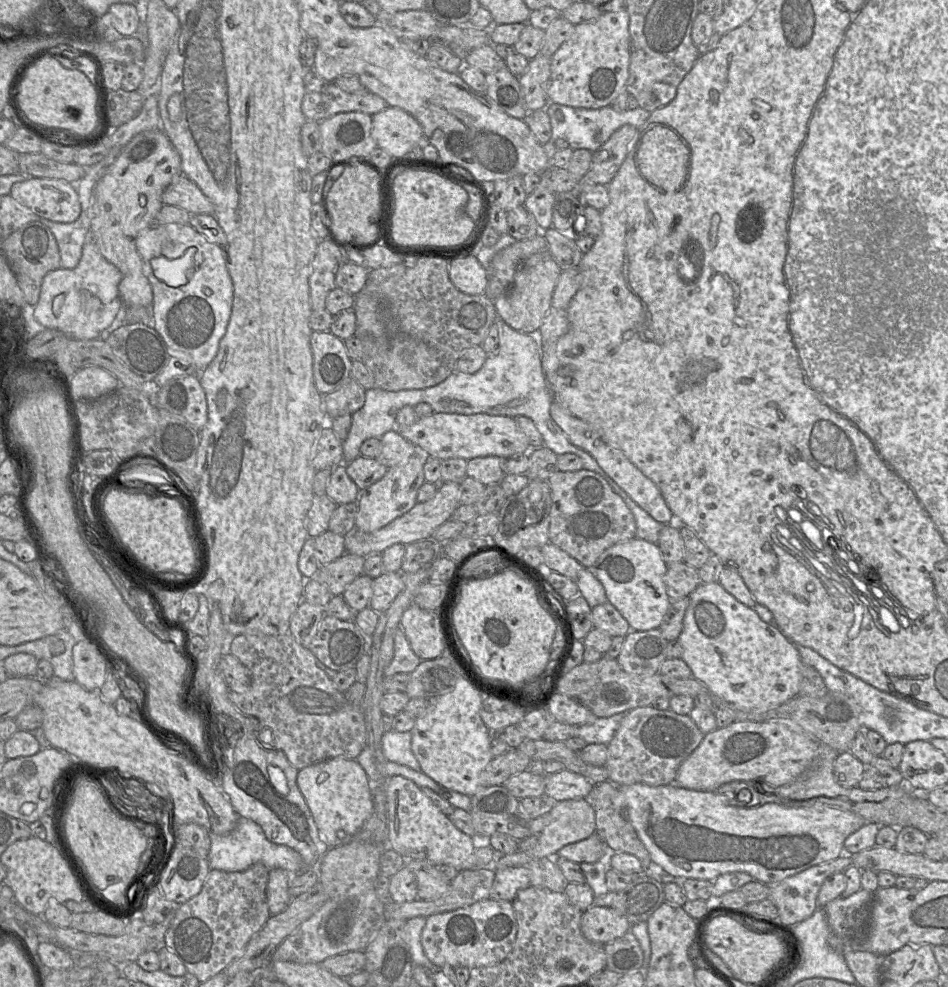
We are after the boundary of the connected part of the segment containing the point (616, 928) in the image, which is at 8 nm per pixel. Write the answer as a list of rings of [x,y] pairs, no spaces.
[[[592,905],[583,912],[580,928],[587,940],[606,945],[623,936],[631,926],[627,918],[612,907]]]

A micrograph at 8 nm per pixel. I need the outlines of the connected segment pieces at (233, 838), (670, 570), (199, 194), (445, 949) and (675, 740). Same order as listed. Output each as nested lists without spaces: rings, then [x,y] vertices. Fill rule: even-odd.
[[[239,817],[237,826],[230,833],[210,834],[210,838],[211,847],[208,859],[211,869],[240,872],[256,863],[264,864],[269,869],[281,868],[291,874],[300,873],[305,869],[304,862],[296,850],[271,842],[260,825],[249,818]]]
[[[685,562],[671,563],[667,565],[664,583],[670,599],[689,596],[700,584],[698,570]]]
[[[178,175],[164,190],[162,202],[192,214],[214,214],[214,206],[201,189],[185,175]]]
[[[488,898],[474,904],[426,918],[421,944],[435,967],[490,966],[502,962],[511,953],[517,934],[512,902]]]
[[[646,706],[623,713],[626,714],[607,745],[607,781],[617,786],[673,784],[680,765],[699,746],[705,734],[689,715],[680,715],[670,709],[657,710]]]

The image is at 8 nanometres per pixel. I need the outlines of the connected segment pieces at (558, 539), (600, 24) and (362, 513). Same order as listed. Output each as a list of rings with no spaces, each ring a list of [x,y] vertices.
[[[584,468],[572,472],[557,470],[547,481],[551,492],[549,542],[568,553],[585,569],[592,567],[609,547],[635,537],[636,522],[631,510],[598,473]]]
[[[626,8],[603,12],[598,19],[574,26],[571,36],[551,57],[549,103],[599,109],[612,104],[629,78],[629,14]]]
[[[417,451],[406,463],[388,468],[380,480],[361,491],[357,500],[355,530],[366,533],[374,532],[408,512],[417,503],[418,491],[425,482],[424,463],[425,455]]]

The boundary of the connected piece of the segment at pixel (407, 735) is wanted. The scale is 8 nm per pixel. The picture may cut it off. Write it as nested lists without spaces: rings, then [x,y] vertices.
[[[385,732],[382,736],[381,747],[386,760],[396,762],[420,771],[420,764],[411,748],[411,732]]]

